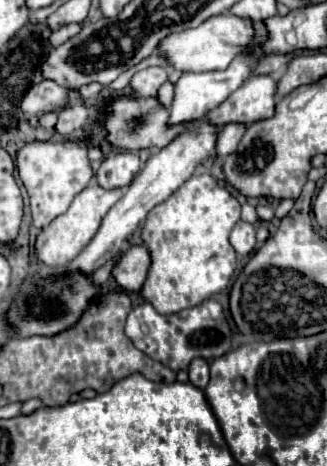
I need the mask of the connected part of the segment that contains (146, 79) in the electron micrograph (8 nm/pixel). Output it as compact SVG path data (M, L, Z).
M145 68L145 70L139 70L133 74L131 78L131 88L137 96L143 96L143 98L153 98L157 96L157 90L159 86L167 82L167 68Z

